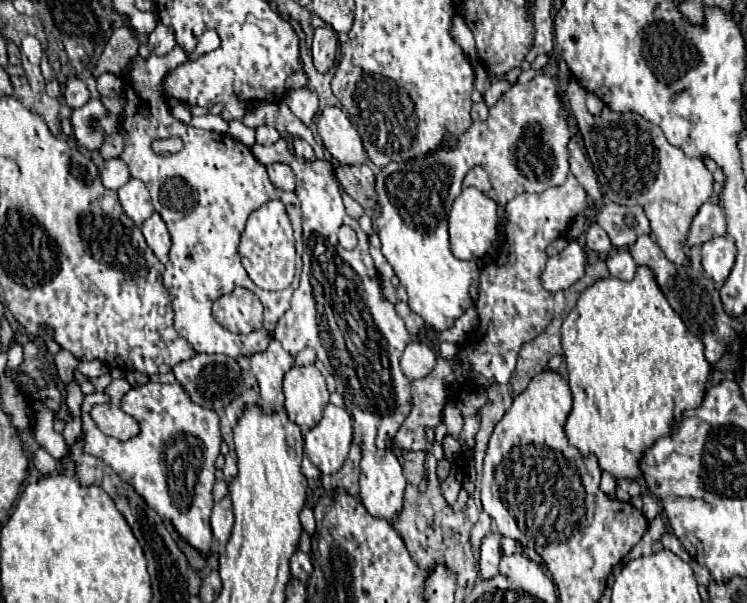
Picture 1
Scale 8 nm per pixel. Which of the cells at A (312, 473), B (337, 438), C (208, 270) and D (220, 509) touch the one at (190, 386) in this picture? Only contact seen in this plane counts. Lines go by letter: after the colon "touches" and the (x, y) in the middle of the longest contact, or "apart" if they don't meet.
A: apart
B: apart
C: touches (217, 353)
D: apart

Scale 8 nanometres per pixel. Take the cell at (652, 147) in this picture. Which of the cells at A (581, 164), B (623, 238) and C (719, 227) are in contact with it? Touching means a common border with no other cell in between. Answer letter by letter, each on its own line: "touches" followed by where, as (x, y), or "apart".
A: touches (592, 168)
B: touches (634, 205)
C: touches (689, 226)

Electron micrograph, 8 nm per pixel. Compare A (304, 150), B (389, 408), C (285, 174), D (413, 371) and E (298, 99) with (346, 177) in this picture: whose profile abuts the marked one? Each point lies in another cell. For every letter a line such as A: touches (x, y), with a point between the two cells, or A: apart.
A: apart
B: touches (337, 177)
C: apart
D: apart
E: apart

